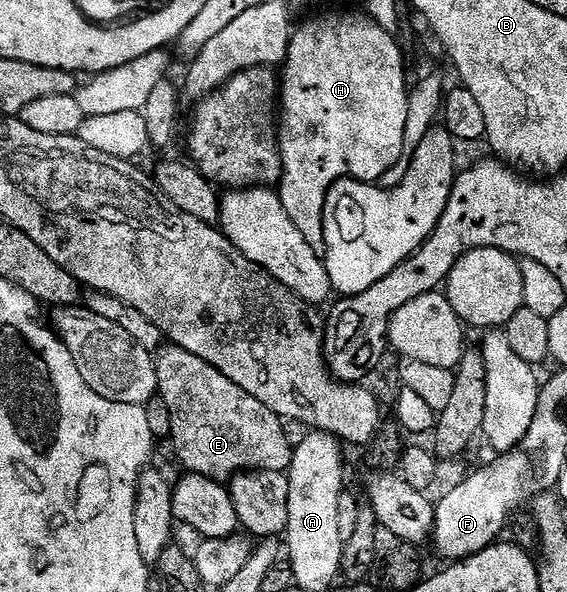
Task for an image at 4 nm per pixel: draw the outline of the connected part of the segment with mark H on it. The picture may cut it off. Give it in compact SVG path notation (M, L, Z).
M318 16L307 24L302 24L293 29L290 37L290 49L284 61L284 67L280 72L280 139L282 142L282 178L277 189L278 197L284 202L284 210L288 210L288 218L300 230L304 242L312 246L312 250L319 254L325 253L324 242L324 210L326 198L330 187L343 178L377 182L381 175L392 169L398 159L404 145L404 124L408 113L408 85L406 86L406 64L402 61L402 48L397 44L395 33L384 30L373 20L362 16Z

